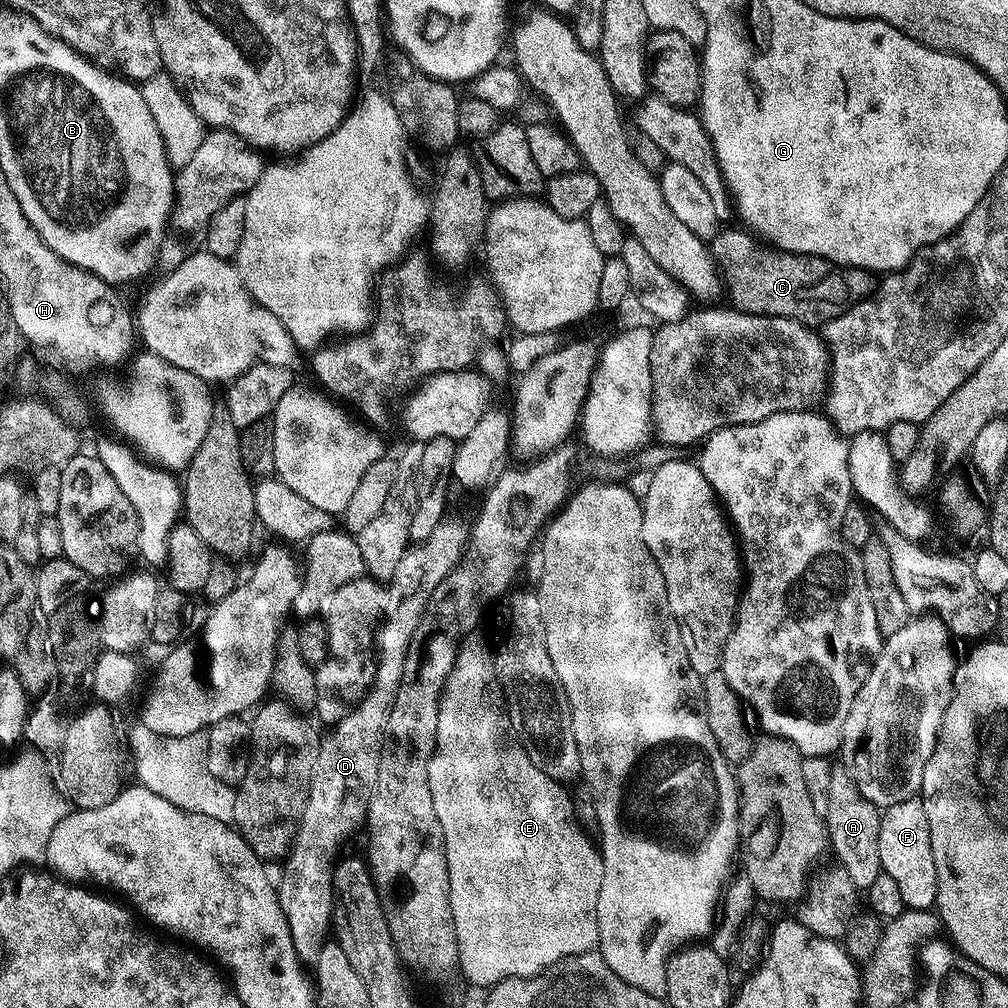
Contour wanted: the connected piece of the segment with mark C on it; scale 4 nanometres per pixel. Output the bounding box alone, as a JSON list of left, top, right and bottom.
[710,228,877,326]

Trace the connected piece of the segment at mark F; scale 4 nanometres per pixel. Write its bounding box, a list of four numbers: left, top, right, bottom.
[878,798,938,910]

